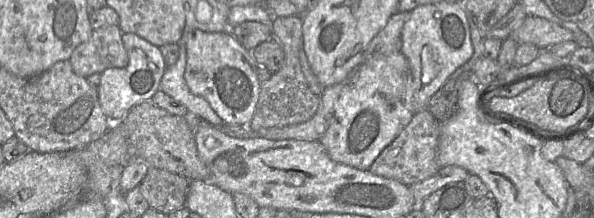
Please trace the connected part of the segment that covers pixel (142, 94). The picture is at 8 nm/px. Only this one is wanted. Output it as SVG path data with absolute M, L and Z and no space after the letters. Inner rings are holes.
M122 33L122 41L128 55L128 64L121 68L108 68L100 74L97 89L99 103L111 123L122 121L134 106L150 101L159 90L162 76L167 68L159 47L133 34Z

